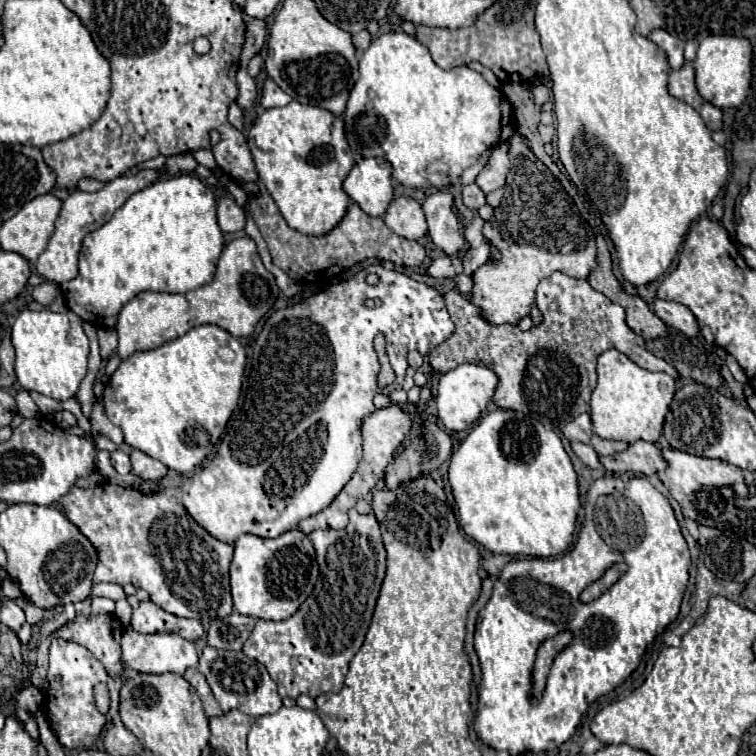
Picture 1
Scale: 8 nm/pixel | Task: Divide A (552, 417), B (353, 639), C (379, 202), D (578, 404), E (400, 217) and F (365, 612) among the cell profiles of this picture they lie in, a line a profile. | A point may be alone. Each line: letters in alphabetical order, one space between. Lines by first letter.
A D
B F
C
E

